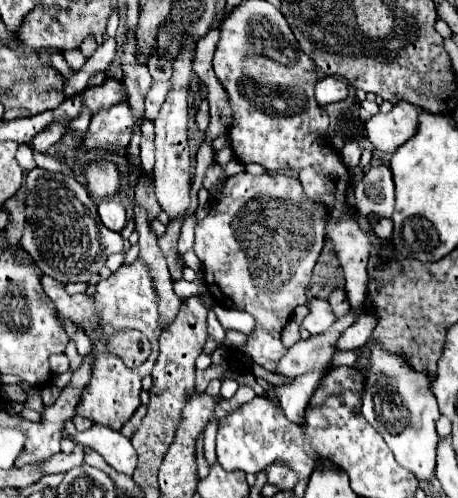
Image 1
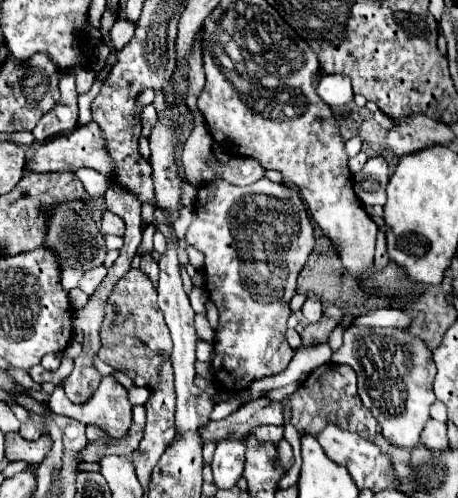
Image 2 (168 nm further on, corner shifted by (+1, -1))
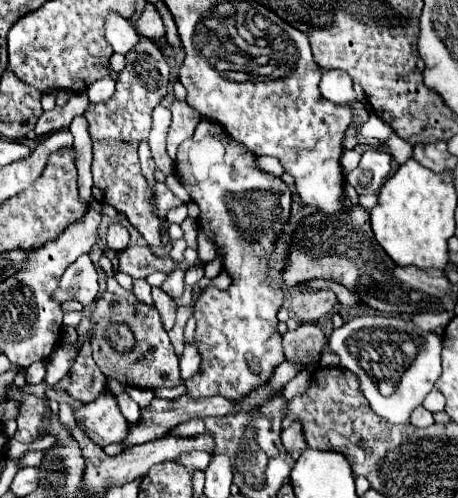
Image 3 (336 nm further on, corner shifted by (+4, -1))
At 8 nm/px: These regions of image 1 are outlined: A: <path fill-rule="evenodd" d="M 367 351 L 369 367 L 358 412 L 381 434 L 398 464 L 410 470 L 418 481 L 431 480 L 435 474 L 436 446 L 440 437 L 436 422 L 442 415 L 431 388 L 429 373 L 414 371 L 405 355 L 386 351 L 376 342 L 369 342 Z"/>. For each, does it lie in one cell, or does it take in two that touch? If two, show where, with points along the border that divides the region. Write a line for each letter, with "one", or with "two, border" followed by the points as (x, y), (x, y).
A: one

